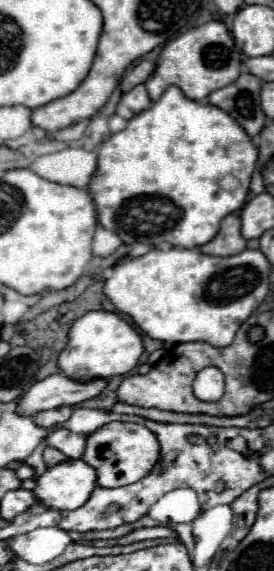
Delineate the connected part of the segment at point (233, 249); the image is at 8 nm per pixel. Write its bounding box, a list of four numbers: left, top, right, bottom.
[199,213,247,257]

